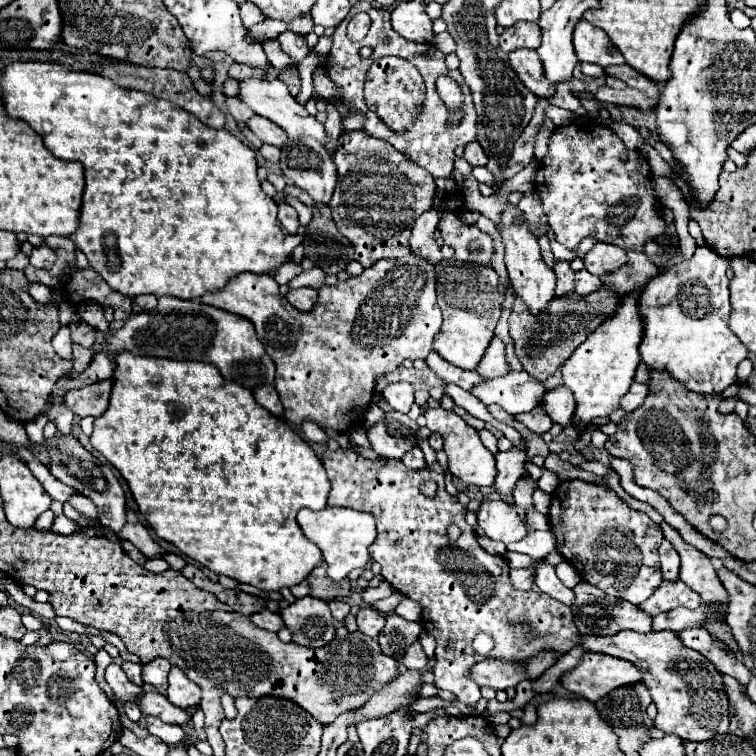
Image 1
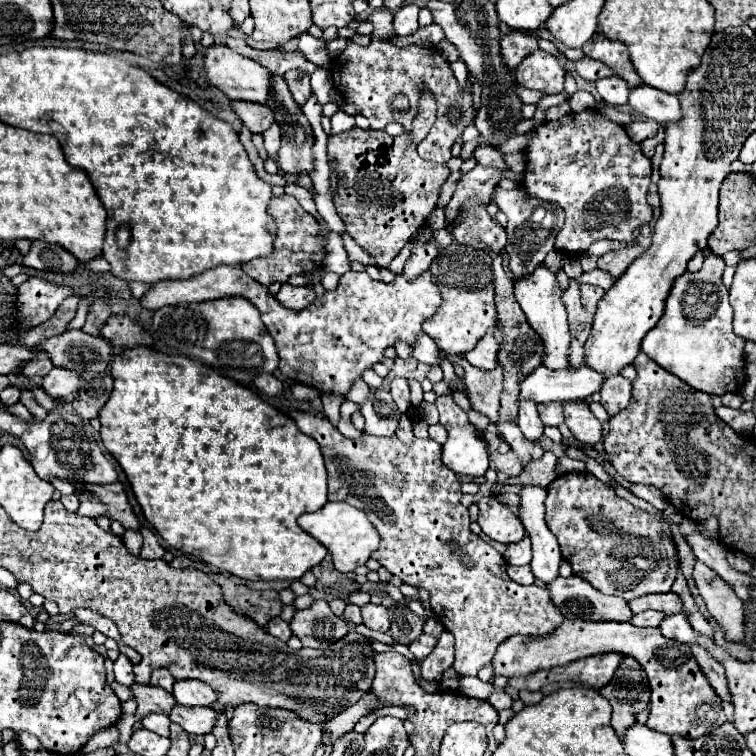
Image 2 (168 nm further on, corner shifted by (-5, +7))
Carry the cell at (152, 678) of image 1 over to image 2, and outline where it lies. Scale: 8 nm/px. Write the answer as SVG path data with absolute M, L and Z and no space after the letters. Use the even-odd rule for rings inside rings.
M159 668L159 670L153 670L153 674L151 674L151 684L153 686L159 686L159 688L163 688L163 690L167 690L167 692L173 692L173 676L169 674L169 670L165 670L165 668Z

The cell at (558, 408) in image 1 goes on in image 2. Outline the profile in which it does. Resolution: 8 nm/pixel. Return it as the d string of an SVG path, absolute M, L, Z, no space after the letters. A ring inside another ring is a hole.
M565 402L563 404L565 412L565 424L571 430L571 434L581 442L581 444L597 444L602 440L602 424L591 414L589 406L583 402Z

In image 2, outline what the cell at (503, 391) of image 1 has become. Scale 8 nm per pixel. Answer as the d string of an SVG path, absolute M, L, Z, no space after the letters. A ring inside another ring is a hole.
M539 366L521 382L519 398L533 398L535 402L553 402L553 400L587 400L597 394L603 386L603 376L593 368L563 368L547 370Z

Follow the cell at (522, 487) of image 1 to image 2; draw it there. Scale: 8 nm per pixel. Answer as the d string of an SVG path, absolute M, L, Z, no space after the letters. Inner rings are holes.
M489 452L491 454L491 464L495 470L499 470L501 474L509 474L509 478L513 478L515 474L521 474L523 466L517 460L515 452L507 452L507 454L499 454L499 452Z

